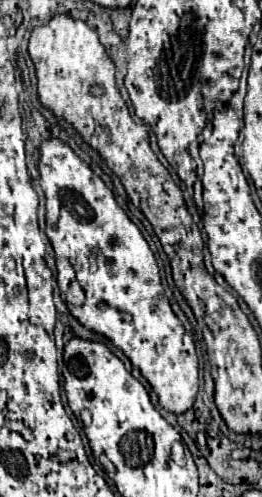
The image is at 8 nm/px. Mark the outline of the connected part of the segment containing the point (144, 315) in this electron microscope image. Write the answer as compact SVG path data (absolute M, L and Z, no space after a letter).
M49 138L41 144L39 158L39 184L45 192L47 200L47 228L45 234L55 250L57 260L57 282L61 288L61 298L69 290L71 280L79 280L87 300L79 308L69 308L71 314L89 330L107 336L123 354L131 360L135 368L147 378L151 388L159 396L159 404L173 412L187 412L199 390L198 357L195 352L193 338L185 332L181 320L173 314L171 304L163 292L159 268L155 256L139 232L139 228L129 220L125 210L117 204L113 192L105 186L105 182L83 162L73 148L63 144L59 138Z

